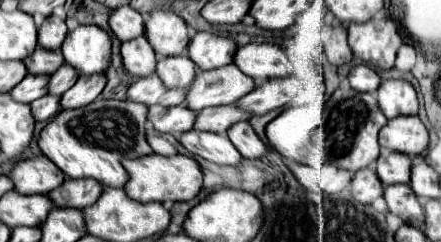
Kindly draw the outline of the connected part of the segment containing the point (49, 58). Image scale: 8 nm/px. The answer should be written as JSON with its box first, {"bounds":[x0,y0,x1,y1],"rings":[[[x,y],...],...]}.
{"bounds":[23,47,65,75],"rings":[[[37,47],[35,53],[31,53],[31,57],[23,59],[23,63],[31,75],[51,75],[65,61],[63,61],[63,55],[59,51],[49,51],[49,49]]]}

